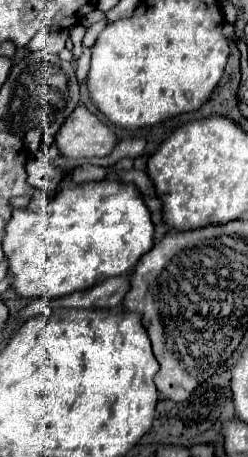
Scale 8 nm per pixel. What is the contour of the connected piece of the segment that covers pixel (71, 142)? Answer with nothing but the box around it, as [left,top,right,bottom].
[52,102,118,160]

